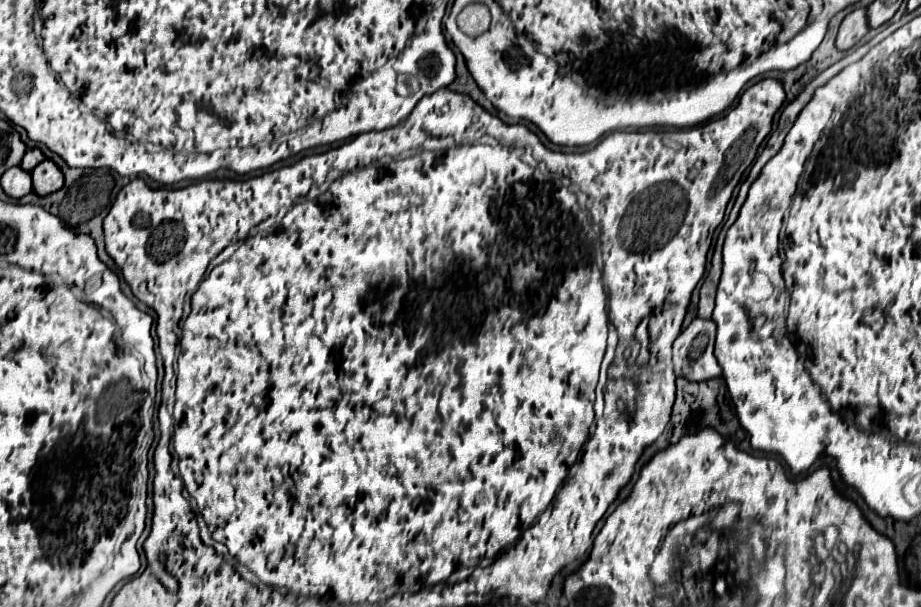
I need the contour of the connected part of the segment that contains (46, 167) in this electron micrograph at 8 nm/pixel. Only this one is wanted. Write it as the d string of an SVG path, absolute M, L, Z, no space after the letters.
M46 159L32 171L32 191L40 197L58 191L62 183L64 183L64 177L54 161Z

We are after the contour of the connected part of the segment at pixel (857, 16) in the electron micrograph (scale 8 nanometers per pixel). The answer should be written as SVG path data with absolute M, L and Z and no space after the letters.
M864 9L852 11L850 15L844 17L844 21L842 21L840 29L838 29L836 49L838 51L852 49L868 31L870 31L870 27L868 27L868 19L864 15Z

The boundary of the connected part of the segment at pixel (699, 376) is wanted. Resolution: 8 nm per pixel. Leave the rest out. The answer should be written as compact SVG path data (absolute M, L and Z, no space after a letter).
M694 319L674 341L672 363L676 375L688 381L708 381L720 377L720 365L714 357L716 325L710 319Z

